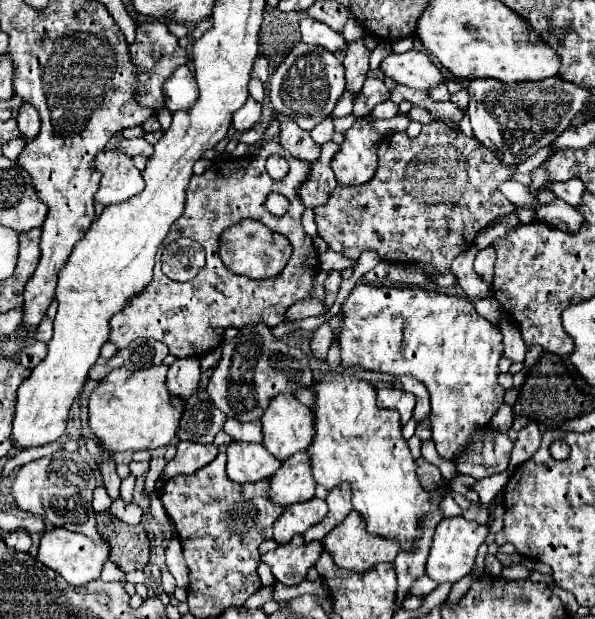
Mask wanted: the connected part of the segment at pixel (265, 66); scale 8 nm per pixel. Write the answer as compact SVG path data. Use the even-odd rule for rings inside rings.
M259 54L259 56L255 58L255 64L253 64L253 70L251 70L251 76L253 76L253 78L259 78L263 84L267 82L267 78L269 78L269 60L267 60L267 56Z

